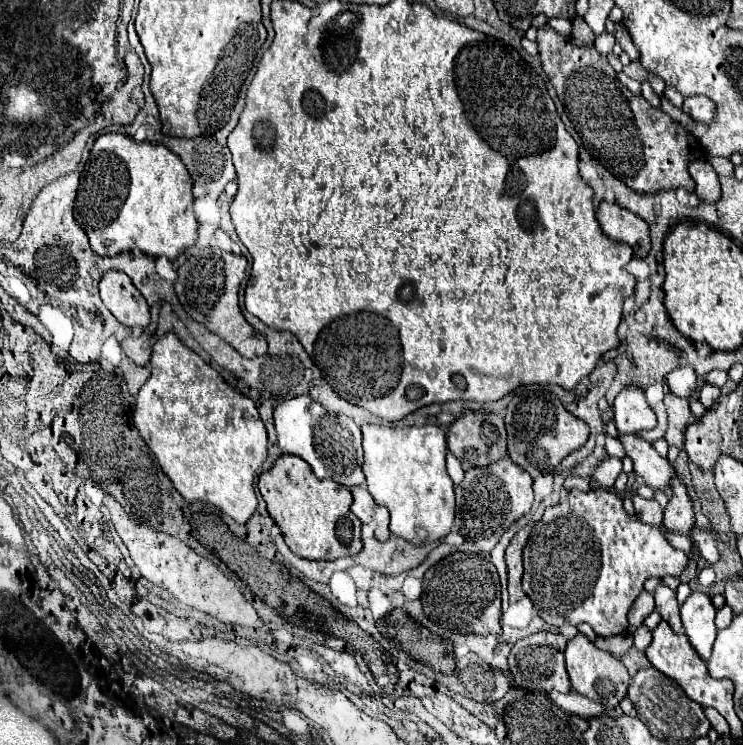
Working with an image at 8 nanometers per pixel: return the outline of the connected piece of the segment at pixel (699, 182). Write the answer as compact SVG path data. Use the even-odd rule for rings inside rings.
M708 158L704 160L694 160L688 166L688 172L692 176L692 180L696 182L696 194L702 202L714 202L720 196L720 182L718 182L718 174L714 172L712 164Z

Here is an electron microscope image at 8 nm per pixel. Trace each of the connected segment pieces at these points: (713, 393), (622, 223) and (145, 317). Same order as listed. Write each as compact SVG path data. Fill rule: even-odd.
M710 384L702 386L702 390L700 390L700 402L702 402L702 406L706 410L710 410L718 398L720 398L720 390L716 386L710 386Z
M602 202L598 206L598 220L602 232L620 244L628 244L638 258L646 258L650 252L650 228L636 214L620 208L614 202Z
M106 272L106 276L100 282L100 296L106 308L124 326L140 330L150 324L150 306L124 272Z

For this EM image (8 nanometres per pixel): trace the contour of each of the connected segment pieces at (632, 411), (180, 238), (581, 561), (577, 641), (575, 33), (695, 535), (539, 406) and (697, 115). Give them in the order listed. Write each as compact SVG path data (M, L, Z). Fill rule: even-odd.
M628 384L614 400L614 424L620 434L634 434L656 426L656 414L646 402L644 388Z
M104 134L96 138L90 158L80 176L80 192L88 194L82 206L76 206L74 218L86 232L92 250L98 256L116 256L120 252L128 252L138 248L140 252L158 258L166 256L168 260L176 260L186 248L196 242L196 216L192 210L192 178L166 146L150 144L150 142L134 142L124 134Z
M570 490L568 494L568 500L566 504L556 504L552 508L548 508L542 516L542 520L534 526L532 530L532 536L524 548L524 578L522 578L522 588L526 592L526 596L534 602L534 608L538 610L538 614L542 616L544 622L560 628L564 622L572 624L572 626L578 626L582 622L590 624L592 630L602 636L602 638L608 638L608 636L616 636L616 634L624 634L628 632L628 610L632 608L634 600L640 596L642 592L642 584L646 578L650 576L680 576L682 570L686 568L688 564L688 558L682 550L676 550L672 548L672 544L664 538L662 530L656 528L656 526L650 526L650 524L644 524L638 520L638 516L628 516L622 508L622 498L610 490L590 490L590 492L580 492L580 490Z
M576 634L568 642L564 654L566 654L566 668L568 668L572 690L580 692L582 696L586 696L598 704L602 704L604 708L616 708L618 702L626 696L628 680L630 680L624 664L618 658L614 658L610 652L596 648L584 634Z
M576 16L572 20L572 36L570 38L578 46L592 46L596 36L594 36L594 32L590 32L590 26L580 16Z
M696 530L690 534L690 540L700 548L702 556L708 560L708 564L716 564L718 562L718 548L714 544L714 538L706 532L706 530Z
M538 384L520 386L514 390L504 422L508 430L508 452L512 462L526 468L532 476L534 472L544 474L554 470L566 456L582 448L588 440L588 424L566 412L558 396Z
M706 96L686 98L682 110L690 114L696 122L702 122L702 124L712 124L716 118L716 106Z

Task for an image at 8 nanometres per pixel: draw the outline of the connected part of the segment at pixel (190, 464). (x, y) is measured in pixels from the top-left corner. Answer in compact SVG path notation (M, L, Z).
M174 332L154 344L150 366L152 374L134 406L134 426L142 440L186 502L212 504L238 524L246 524L256 512L254 476L268 456L266 428L256 404L226 384Z

